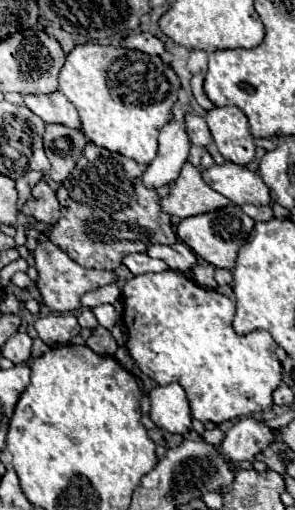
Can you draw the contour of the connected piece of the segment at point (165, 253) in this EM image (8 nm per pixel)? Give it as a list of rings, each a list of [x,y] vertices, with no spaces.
[[[176,243],[176,245],[150,245],[146,251],[150,257],[158,257],[162,259],[170,269],[174,271],[190,271],[198,265],[198,259],[194,255],[194,251],[184,245],[184,243]]]

